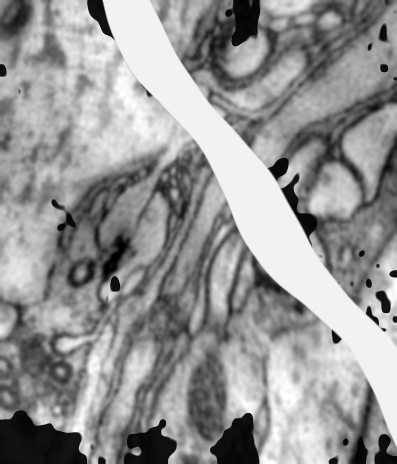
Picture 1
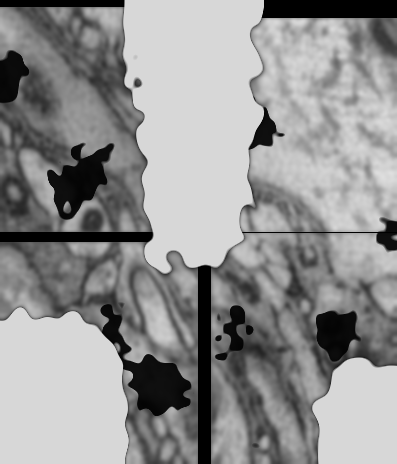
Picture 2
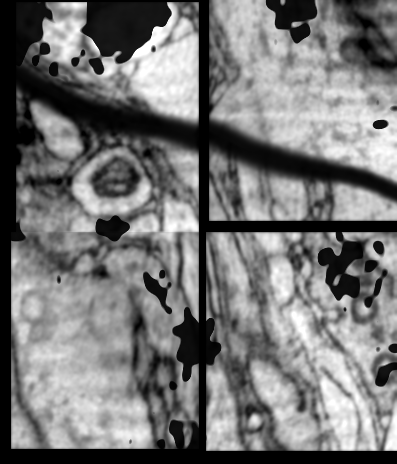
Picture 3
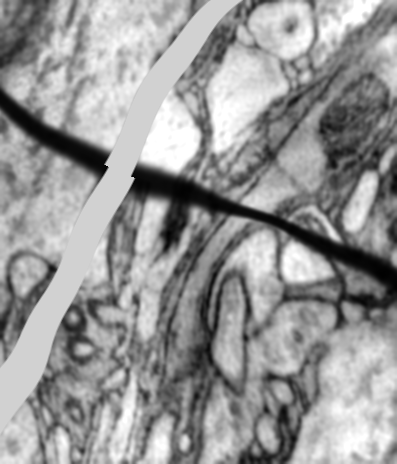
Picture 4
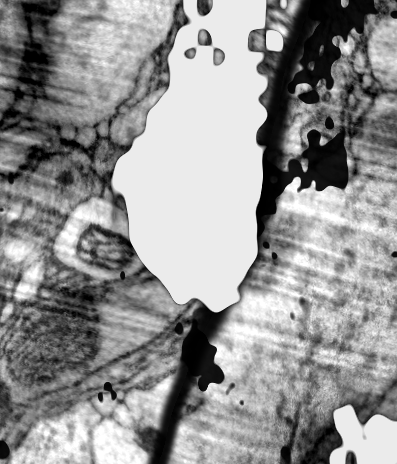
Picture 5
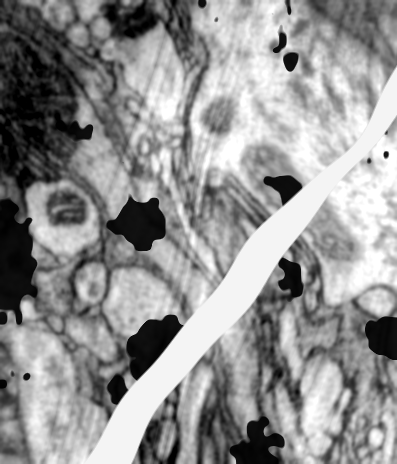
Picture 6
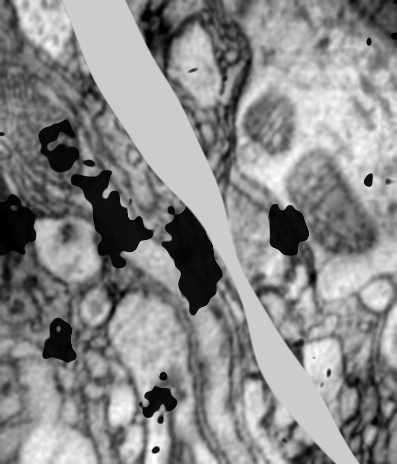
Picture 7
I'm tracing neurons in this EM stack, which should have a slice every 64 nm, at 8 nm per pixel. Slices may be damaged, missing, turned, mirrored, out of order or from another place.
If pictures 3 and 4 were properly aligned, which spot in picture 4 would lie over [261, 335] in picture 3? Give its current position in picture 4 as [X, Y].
[171, 353]

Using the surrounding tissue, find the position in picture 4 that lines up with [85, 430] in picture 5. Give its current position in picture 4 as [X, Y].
[319, 39]

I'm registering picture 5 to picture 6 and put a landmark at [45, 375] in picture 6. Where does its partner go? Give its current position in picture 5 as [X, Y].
[90, 71]

